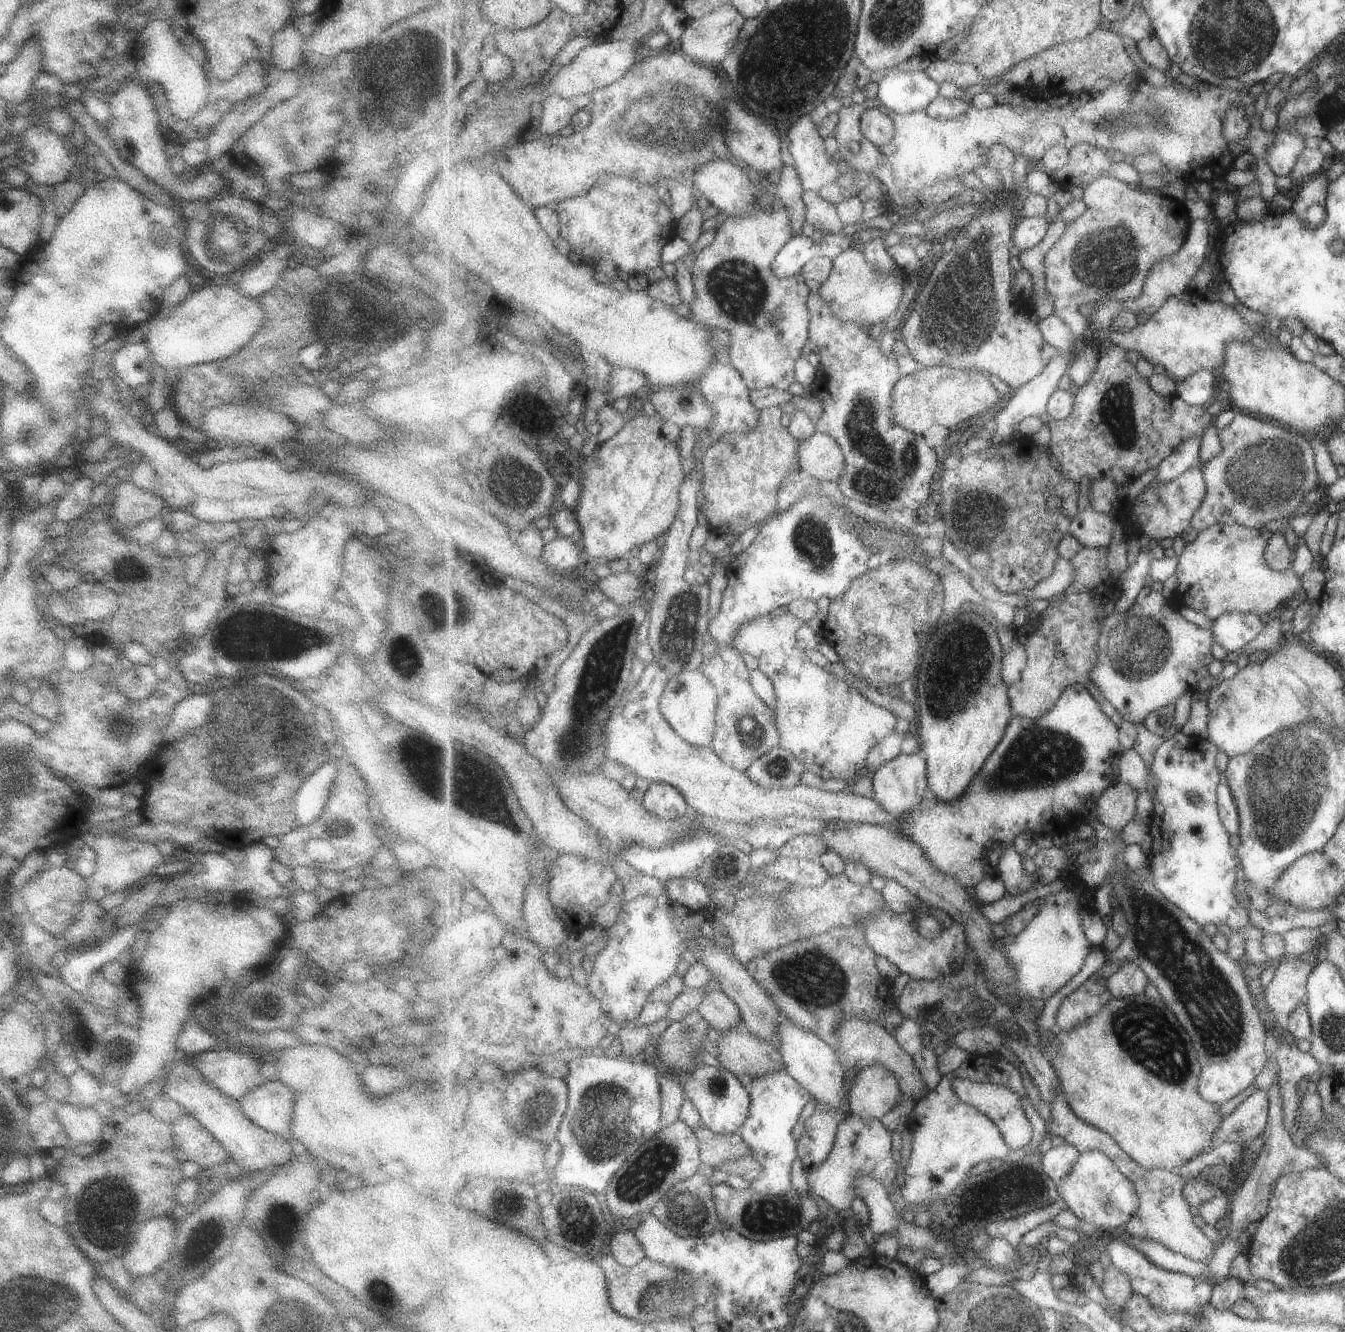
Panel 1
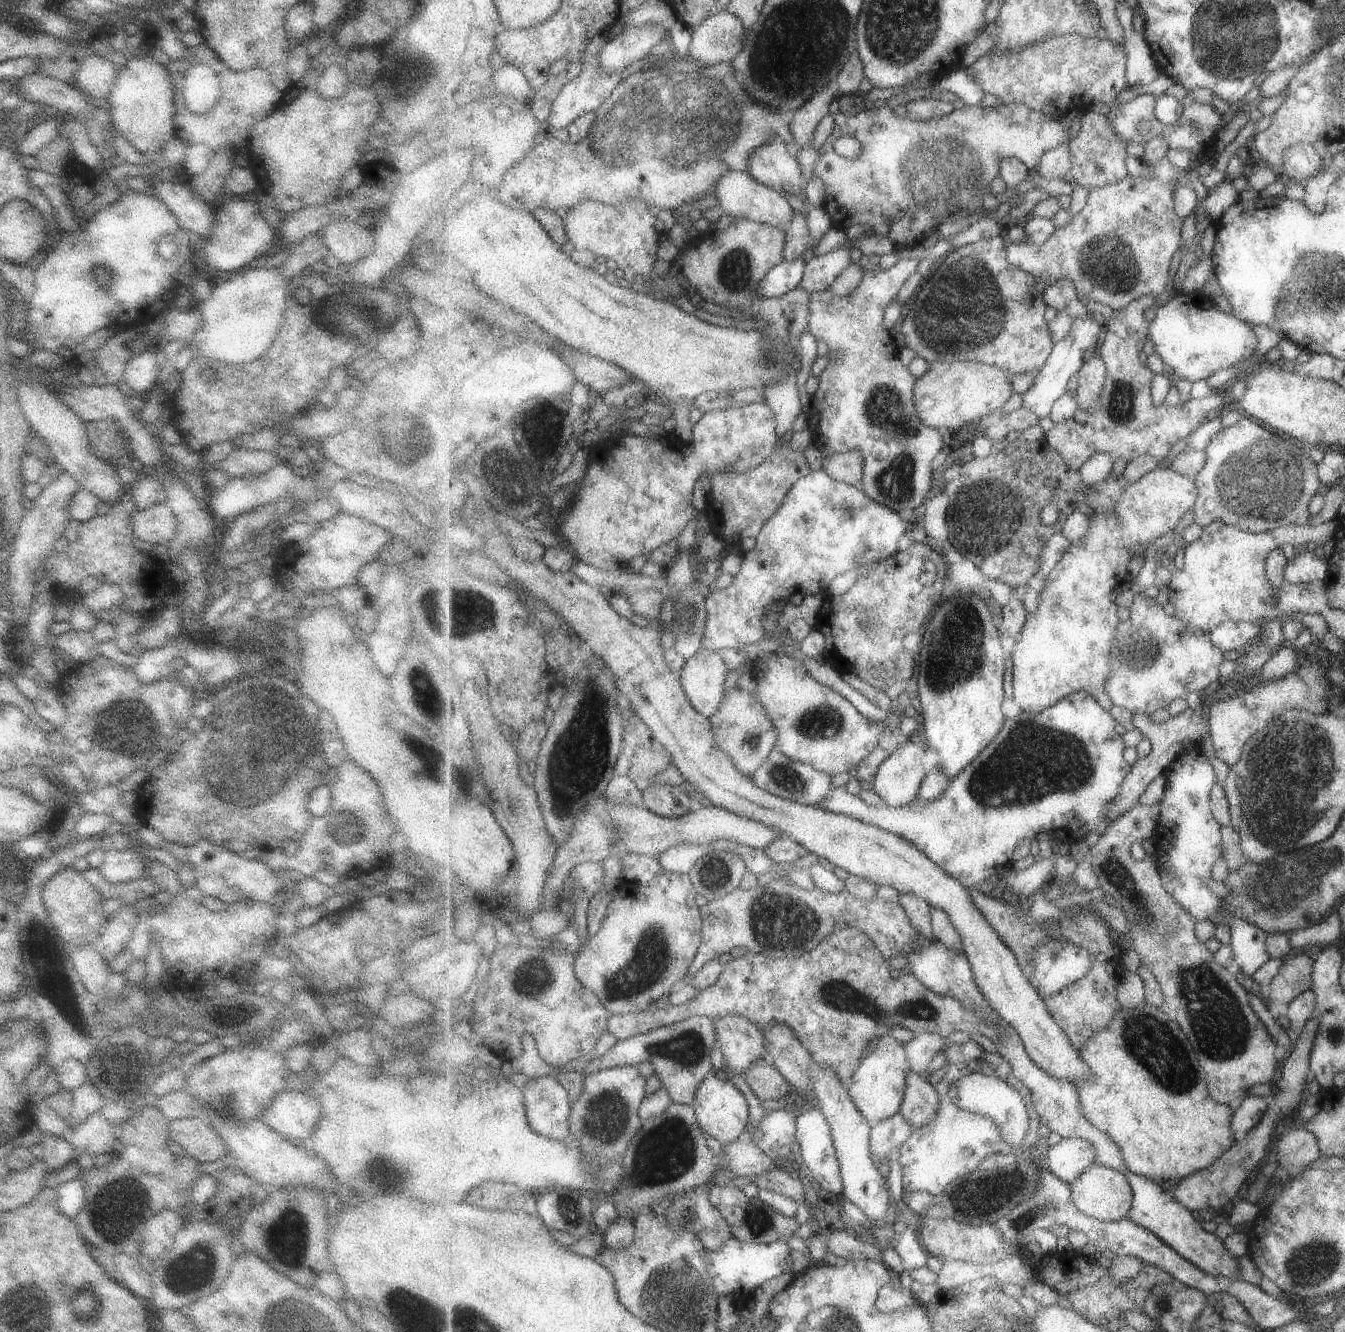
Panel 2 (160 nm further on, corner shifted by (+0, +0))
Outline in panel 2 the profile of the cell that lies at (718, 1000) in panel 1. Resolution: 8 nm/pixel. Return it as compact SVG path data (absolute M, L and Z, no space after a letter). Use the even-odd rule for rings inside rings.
M727 1015L714 1020L723 1064L731 1075L744 1077L752 1066L765 1060L768 1053L766 1036L747 1017Z

